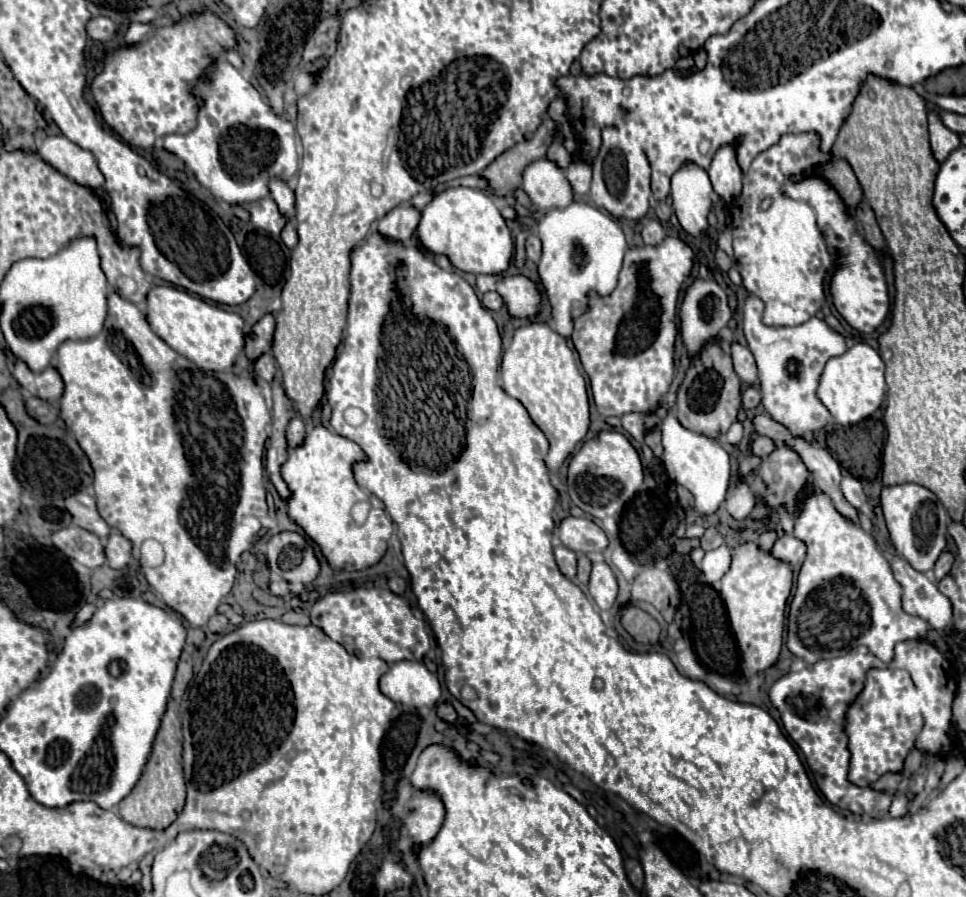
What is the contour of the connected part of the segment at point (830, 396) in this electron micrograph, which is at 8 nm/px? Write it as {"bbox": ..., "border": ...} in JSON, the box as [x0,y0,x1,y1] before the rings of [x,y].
{"bbox":[816,342,886,426],"border":[[[858,342],[850,350],[846,350],[842,356],[830,358],[822,372],[816,394],[820,402],[830,410],[834,422],[840,426],[852,426],[872,416],[880,408],[886,394],[884,362],[880,354],[872,346]]]}

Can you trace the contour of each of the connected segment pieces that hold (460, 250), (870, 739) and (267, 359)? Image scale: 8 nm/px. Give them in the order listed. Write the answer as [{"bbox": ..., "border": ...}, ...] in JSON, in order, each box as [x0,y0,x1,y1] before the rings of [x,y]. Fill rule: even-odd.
[{"bbox":[418,188,514,274],"border":[[[448,188],[434,196],[422,210],[418,238],[428,252],[446,254],[462,272],[470,274],[502,274],[508,270],[514,256],[514,240],[498,206],[474,188]]]},{"bbox":[844,668,922,786],"border":[[[874,668],[866,672],[862,692],[846,710],[844,730],[848,736],[850,770],[848,780],[856,786],[870,786],[880,776],[904,772],[904,760],[922,730],[922,714],[916,686],[906,670]]]},{"bbox":[256,354,278,382],"border":[[[264,354],[256,360],[256,374],[266,382],[274,382],[274,378],[278,376],[278,366],[272,354]]]}]

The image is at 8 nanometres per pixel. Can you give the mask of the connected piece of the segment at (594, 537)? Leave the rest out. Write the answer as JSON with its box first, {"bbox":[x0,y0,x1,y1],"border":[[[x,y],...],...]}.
{"bbox":[560,518,608,554],"border":[[[564,518],[560,524],[560,540],[576,554],[604,552],[608,548],[606,532],[588,518]]]}

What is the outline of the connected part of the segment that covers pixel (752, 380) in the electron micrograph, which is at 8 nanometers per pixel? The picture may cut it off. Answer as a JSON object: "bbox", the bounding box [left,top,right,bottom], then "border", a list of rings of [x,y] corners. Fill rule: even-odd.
{"bbox":[730,342,758,386],"border":[[[732,342],[730,354],[732,354],[732,362],[734,362],[734,372],[750,386],[758,384],[758,368],[756,368],[752,352],[746,346]]]}

